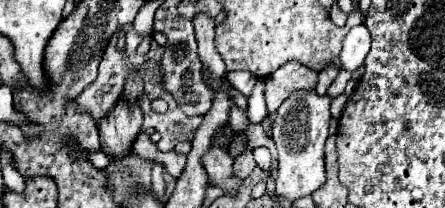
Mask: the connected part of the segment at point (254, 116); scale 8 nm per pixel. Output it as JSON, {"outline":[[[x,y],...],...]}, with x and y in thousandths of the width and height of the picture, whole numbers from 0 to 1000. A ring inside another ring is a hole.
{"outline":[[[580,385],[571,433],[566,433],[566,462],[557,481],[557,577],[566,596],[584,596],[598,558],[602,558],[602,529],[598,529],[598,490],[593,490],[593,385]]]}

